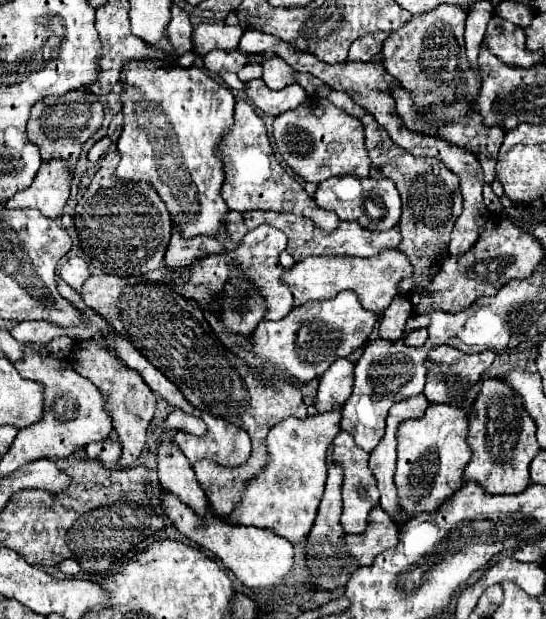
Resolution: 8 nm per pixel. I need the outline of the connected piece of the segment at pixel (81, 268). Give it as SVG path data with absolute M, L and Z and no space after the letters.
M78 256L68 258L68 260L60 266L60 276L62 276L74 290L80 290L82 282L90 276L86 260L84 260L84 258L78 258Z

